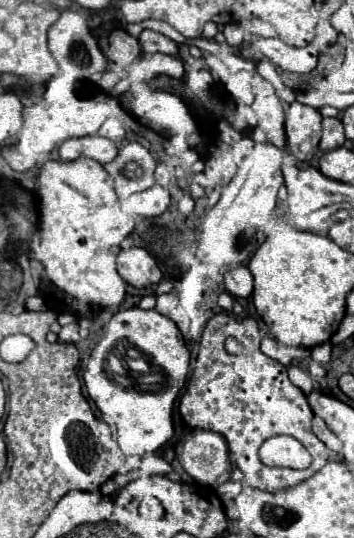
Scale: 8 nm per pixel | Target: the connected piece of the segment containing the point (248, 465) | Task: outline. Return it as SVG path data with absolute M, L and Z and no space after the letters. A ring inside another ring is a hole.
M218 312L206 324L198 342L198 352L192 360L186 388L178 398L178 414L188 428L212 430L226 438L230 462L244 474L244 482L248 486L274 492L312 476L326 464L330 450L312 434L310 420L314 414L308 398L288 380L286 368L258 352L258 346L260 332L254 318L234 320L228 316L228 312ZM228 336L234 336L244 344L244 352L240 356L230 356L224 352L224 340ZM274 434L294 436L310 452L312 466L288 468L262 464L258 458L258 448Z

